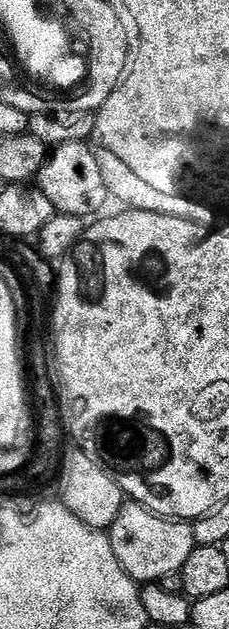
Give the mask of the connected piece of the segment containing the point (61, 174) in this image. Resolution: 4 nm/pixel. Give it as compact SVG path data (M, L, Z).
M86 142L53 147L37 176L36 185L44 192L44 196L48 196L48 200L52 200L57 213L71 214L84 219L101 215L105 211L102 209L105 208L106 201L111 201L112 198L104 184L104 175L100 172L100 160L95 147L90 147Z

